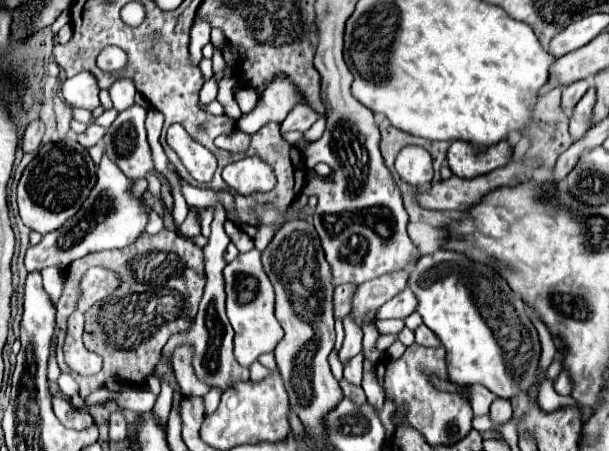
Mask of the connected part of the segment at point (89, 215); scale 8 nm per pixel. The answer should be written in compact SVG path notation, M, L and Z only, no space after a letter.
M103 153L103 161L97 169L97 185L67 225L63 229L57 229L55 233L47 233L35 247L29 245L25 253L25 267L27 271L41 271L45 267L59 267L67 269L75 259L81 259L95 251L105 249L119 249L131 245L143 231L147 223L147 215L141 209L141 197L133 197L129 193L129 179L123 175L123 171Z

